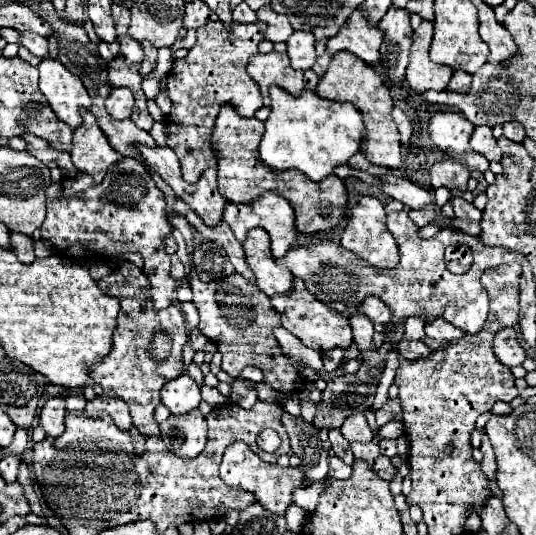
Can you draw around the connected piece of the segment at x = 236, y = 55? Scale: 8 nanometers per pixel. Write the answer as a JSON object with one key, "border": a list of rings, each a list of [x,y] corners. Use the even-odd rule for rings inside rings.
{"border":[[[219,20],[209,22],[197,30],[197,42],[189,54],[175,60],[167,78],[167,96],[173,106],[163,122],[167,126],[167,146],[177,154],[185,182],[195,184],[203,170],[217,166],[217,158],[211,148],[211,132],[219,106],[231,104],[241,116],[249,118],[263,106],[259,86],[251,76],[247,76],[245,66],[249,58],[257,54],[257,44],[263,40],[266,29],[263,22],[255,22],[235,24],[229,32]]]}

